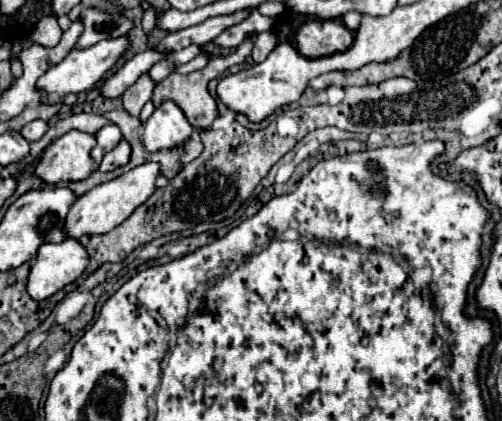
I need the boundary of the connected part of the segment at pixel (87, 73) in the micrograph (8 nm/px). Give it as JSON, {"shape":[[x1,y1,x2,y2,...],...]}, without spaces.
{"shape":[[127,36,127,38,107,38,107,42,97,42,95,46,89,46,87,50,71,50,69,56,67,56,61,64,49,68,49,70,39,78,37,88,45,90,49,104,61,102,61,98,63,98,65,94,69,94,69,92,79,94,79,92,91,90,95,84,101,82,103,74,109,72,109,70,117,64,117,60,119,60,123,54,129,52,129,48,131,48,131,40,129,40,129,36]]}

